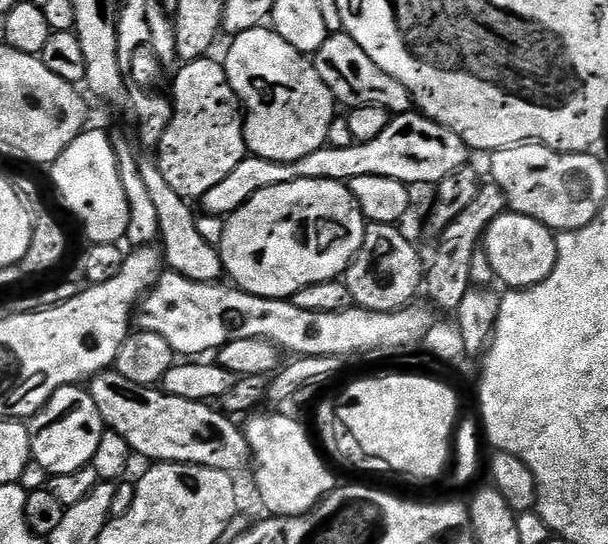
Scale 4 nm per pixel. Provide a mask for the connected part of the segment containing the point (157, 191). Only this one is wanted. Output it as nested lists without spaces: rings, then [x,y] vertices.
[[[143,166],[140,175],[148,185],[152,202],[156,206],[158,220],[160,221],[160,252],[164,257],[164,264],[171,272],[178,272],[186,280],[213,284],[221,281],[224,276],[222,254],[217,247],[214,248],[206,241],[204,233],[198,229],[198,220],[194,217],[191,201],[183,200],[172,186],[168,186],[164,174],[160,174],[157,166]]]

